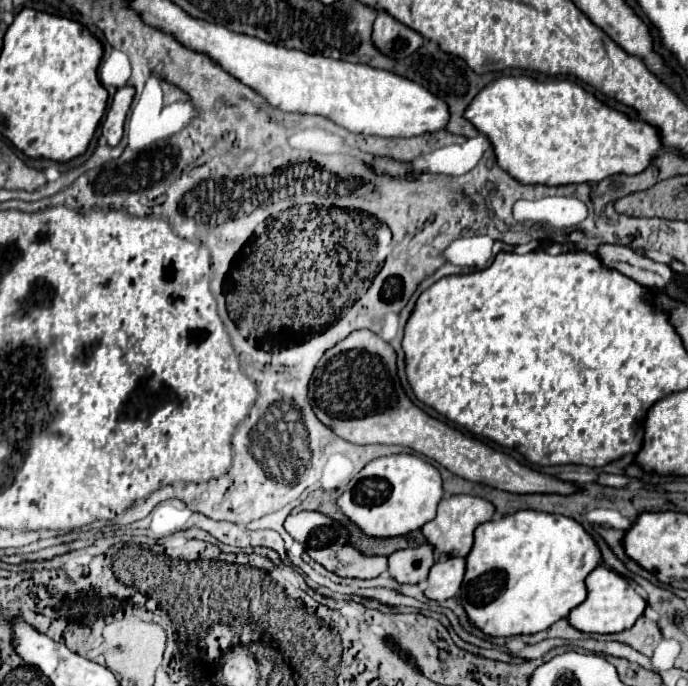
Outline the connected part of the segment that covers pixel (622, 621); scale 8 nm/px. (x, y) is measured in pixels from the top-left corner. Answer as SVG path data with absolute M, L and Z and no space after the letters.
M597 567L593 569L587 579L587 599L583 603L579 603L575 609L571 609L571 613L567 615L567 621L583 631L583 633L619 633L629 629L637 617L643 615L647 603L641 595L635 593L633 587L629 587L617 573L613 573L607 567Z

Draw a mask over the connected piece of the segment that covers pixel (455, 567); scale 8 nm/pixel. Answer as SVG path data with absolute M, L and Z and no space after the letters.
M449 557L447 561L437 561L427 577L425 597L433 601L445 601L449 597L455 597L459 591L459 585L463 581L463 569L465 559L461 557Z

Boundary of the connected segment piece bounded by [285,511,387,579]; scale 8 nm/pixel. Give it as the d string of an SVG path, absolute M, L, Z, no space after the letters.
M301 511L297 515L289 515L285 521L285 531L299 541L307 555L323 565L327 571L339 575L339 577L353 577L353 579L373 579L387 571L387 557L365 557L355 547L347 543L347 529L331 521L329 517L315 513L315 511Z

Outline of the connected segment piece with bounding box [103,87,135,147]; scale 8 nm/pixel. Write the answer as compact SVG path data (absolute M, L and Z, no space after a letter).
M123 87L115 93L113 97L113 103L105 115L105 121L103 121L103 137L109 145L117 145L121 141L121 135L123 135L123 123L125 123L125 117L127 117L127 111L131 107L131 101L133 101L133 95L135 95L135 89L133 87Z

